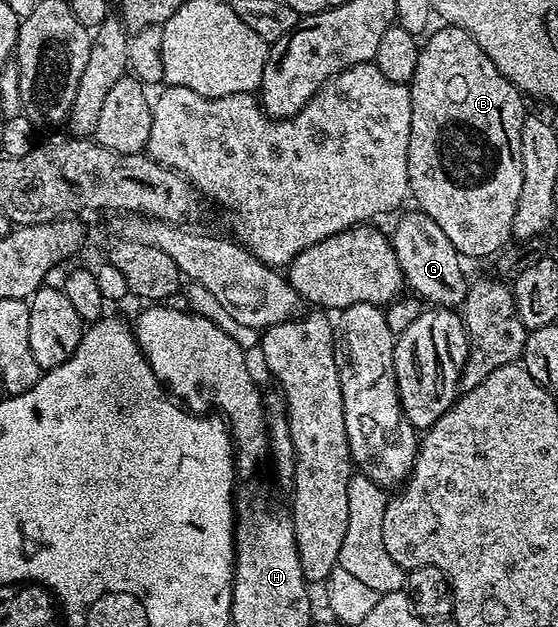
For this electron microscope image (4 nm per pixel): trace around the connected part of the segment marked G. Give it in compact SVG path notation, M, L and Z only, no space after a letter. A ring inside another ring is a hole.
M418 209L406 211L398 216L400 219L395 223L395 235L390 236L391 247L395 250L395 256L403 270L404 284L428 304L452 309L462 308L463 302L467 300L469 279L463 276L459 251L453 241L445 237L433 217Z

